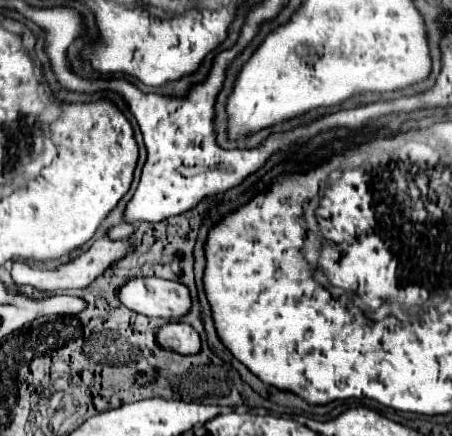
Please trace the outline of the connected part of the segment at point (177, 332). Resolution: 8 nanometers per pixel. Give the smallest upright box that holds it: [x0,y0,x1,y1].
[155,321,201,355]

